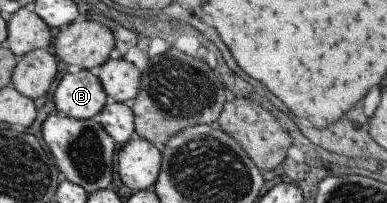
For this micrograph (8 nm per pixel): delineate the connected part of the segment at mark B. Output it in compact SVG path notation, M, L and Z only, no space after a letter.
M82 69L76 74L65 74L54 90L53 104L58 112L75 119L92 119L105 107L108 101L100 79L86 69Z

